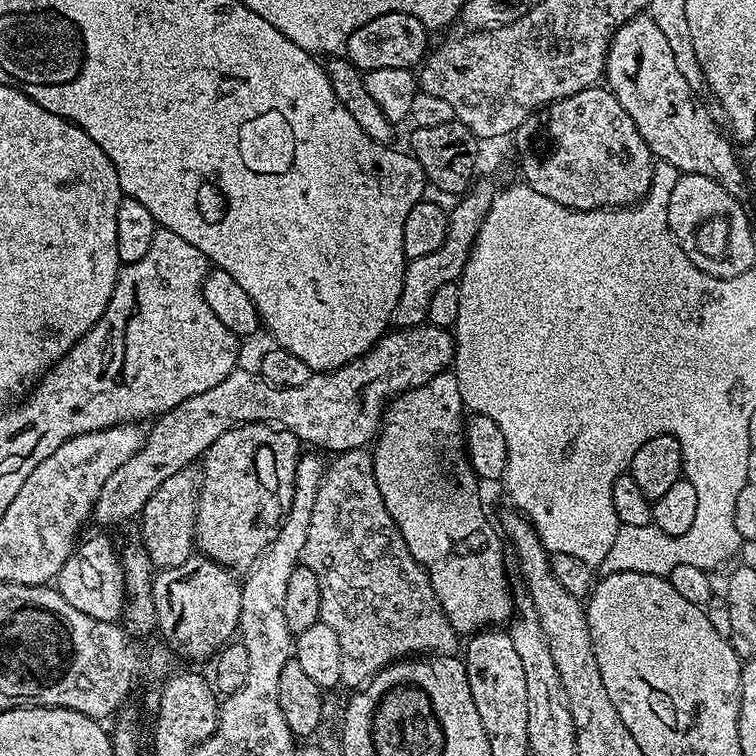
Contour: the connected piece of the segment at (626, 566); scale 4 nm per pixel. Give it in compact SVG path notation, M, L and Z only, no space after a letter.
M704 492L698 493L698 515L686 534L676 536L664 534L655 524L646 526L621 525L614 538L609 554L603 559L607 571L642 572L655 576L667 577L677 566L704 564L704 548L712 548L712 536L736 536L738 526L734 526L734 501L728 500L728 506L704 504Z

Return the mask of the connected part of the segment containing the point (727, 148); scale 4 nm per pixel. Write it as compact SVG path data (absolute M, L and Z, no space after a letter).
M641 14L627 20L614 34L608 51L606 84L622 102L626 114L634 118L638 134L642 134L657 161L674 166L681 174L702 174L725 186L745 183L745 169L732 149L733 141L723 127L716 125L715 118L700 101L703 99L682 78L670 45L651 16Z

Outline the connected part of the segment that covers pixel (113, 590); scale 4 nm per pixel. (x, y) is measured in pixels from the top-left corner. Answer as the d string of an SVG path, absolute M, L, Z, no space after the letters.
M92 536L88 541L77 543L72 549L70 558L58 570L54 581L57 592L82 614L102 622L116 622L124 615L124 571L120 565L120 554L117 545L112 545L108 536Z

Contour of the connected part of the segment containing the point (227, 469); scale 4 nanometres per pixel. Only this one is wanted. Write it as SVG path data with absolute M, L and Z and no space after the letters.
M241 424L222 434L222 438L210 445L202 457L195 547L223 568L251 569L256 559L270 546L270 542L278 538L278 530L290 514L296 493L296 467L301 455L302 444L296 435L271 424Z

